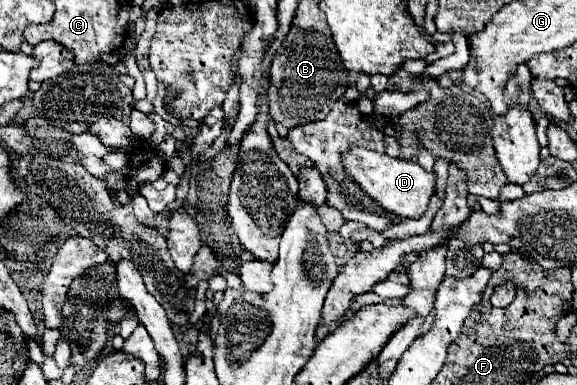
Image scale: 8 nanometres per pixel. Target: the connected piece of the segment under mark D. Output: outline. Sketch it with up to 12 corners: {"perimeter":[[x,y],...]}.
{"perimeter":[[353,147],[345,171],[383,209],[419,219],[435,173]]}

